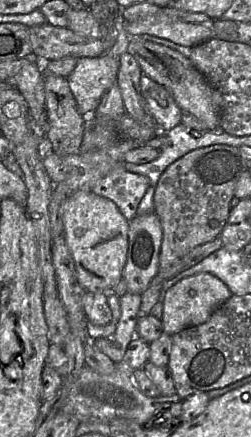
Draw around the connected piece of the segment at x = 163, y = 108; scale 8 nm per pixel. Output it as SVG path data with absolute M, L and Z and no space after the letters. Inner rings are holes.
M142 72L140 90L147 108L161 132L172 130L182 124L183 111L168 89Z

